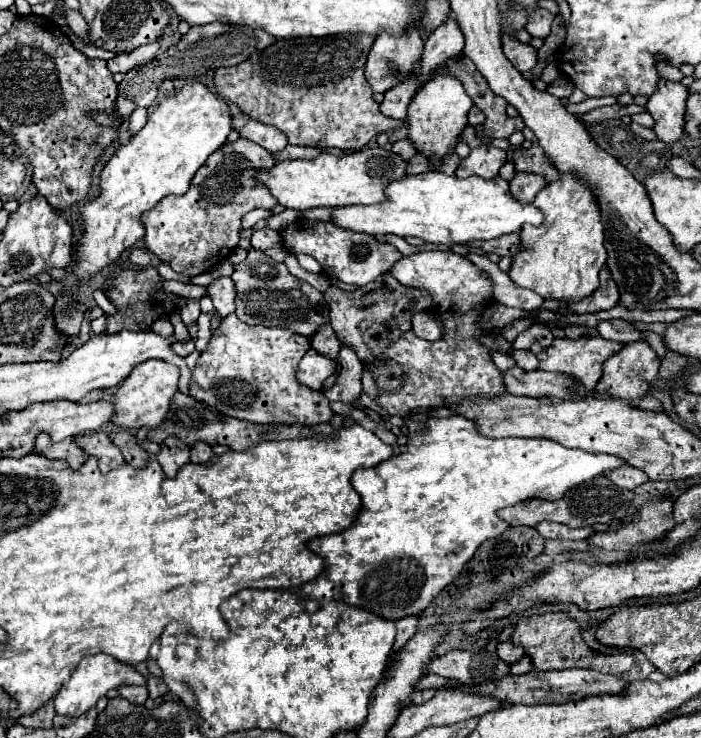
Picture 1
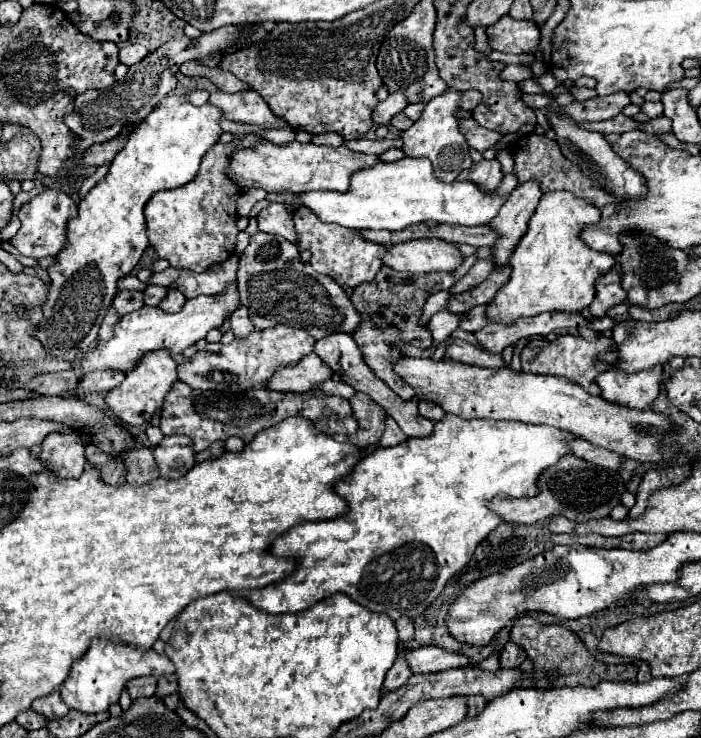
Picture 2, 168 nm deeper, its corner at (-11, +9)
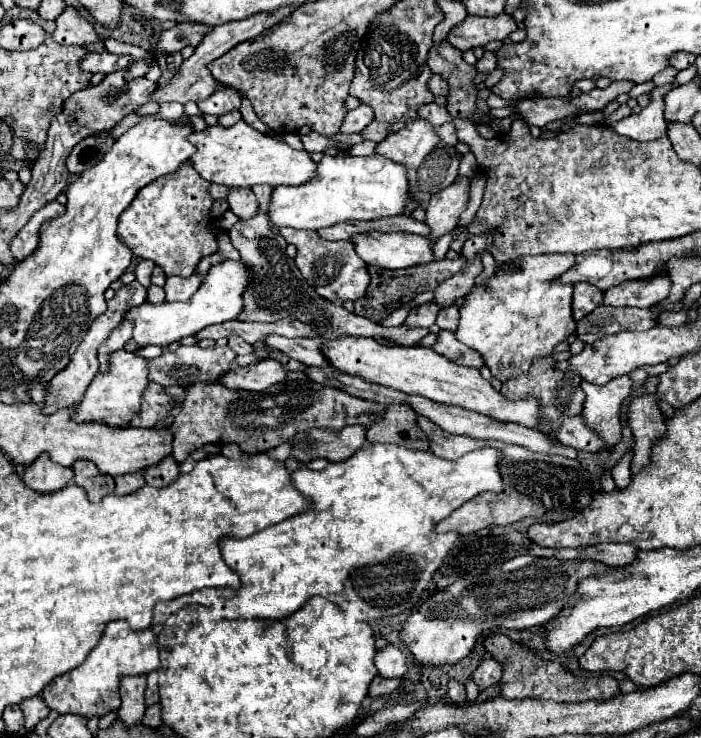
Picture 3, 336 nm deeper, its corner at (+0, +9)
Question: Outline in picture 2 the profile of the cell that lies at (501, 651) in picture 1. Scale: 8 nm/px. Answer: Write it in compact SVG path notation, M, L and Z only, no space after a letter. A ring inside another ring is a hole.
M508 642L500 650L500 668L518 668L524 660L526 660L524 650L520 650L520 646L514 646L514 642Z

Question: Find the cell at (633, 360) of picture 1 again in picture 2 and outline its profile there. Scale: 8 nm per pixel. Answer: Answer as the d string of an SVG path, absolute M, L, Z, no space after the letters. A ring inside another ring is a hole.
M654 366L636 374L622 374L620 370L612 368L602 372L596 378L596 384L600 386L600 396L604 400L626 408L646 410L660 392L660 380L662 366Z

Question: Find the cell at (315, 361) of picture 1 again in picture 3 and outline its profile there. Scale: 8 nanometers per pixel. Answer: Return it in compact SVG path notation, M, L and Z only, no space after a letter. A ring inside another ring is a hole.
M273 358L261 360L251 366L237 366L225 374L219 382L231 390L249 390L265 392L269 386L279 384L287 378L287 368Z

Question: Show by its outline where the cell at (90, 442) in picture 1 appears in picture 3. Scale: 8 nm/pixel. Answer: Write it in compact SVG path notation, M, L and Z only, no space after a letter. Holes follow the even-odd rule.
M77 460L73 464L73 472L75 472L75 484L85 488L89 500L93 502L99 502L103 496L115 490L113 478L109 474L101 474L101 470L97 470L97 466L89 460Z

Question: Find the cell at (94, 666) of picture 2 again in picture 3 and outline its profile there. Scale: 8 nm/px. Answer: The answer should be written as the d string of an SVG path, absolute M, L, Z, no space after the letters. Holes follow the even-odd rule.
M125 620L109 622L97 646L87 654L85 662L67 674L57 676L51 684L45 686L41 692L47 706L59 714L81 714L85 718L91 716L105 716L111 710L117 710L119 700L119 682L123 676L135 674L149 674L159 670L159 652L153 632L141 630L133 632Z

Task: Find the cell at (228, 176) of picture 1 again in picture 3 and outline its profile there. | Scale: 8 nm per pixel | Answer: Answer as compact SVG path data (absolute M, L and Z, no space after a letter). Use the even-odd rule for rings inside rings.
M185 162L181 170L177 170L177 174L157 178L157 182L151 182L149 186L145 186L145 190L141 190L141 194L137 194L137 198L121 214L117 234L133 250L135 256L153 260L165 272L165 276L175 274L187 278L195 272L203 256L217 252L217 238L211 232L213 226L213 218L209 216L211 206L213 206L213 198L209 194L209 182L201 180L201 176L195 172L191 162Z

